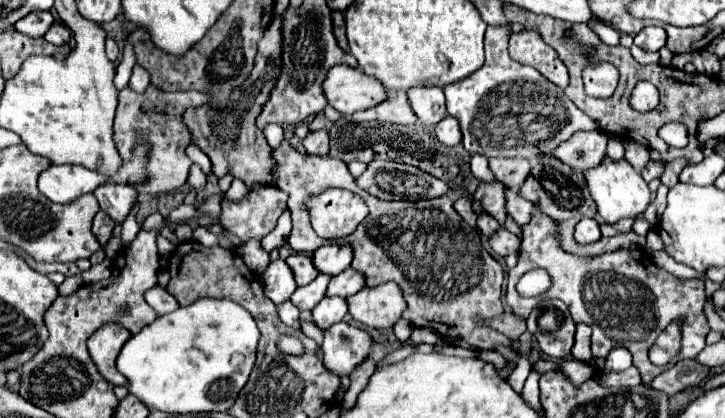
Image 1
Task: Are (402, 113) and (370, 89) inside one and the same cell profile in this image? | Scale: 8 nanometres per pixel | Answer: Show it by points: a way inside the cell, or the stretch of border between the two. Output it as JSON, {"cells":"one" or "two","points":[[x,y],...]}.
{"cells":"two","points":[[350,116],[356,112],[381,104],[385,99],[389,98],[390,92]]}

